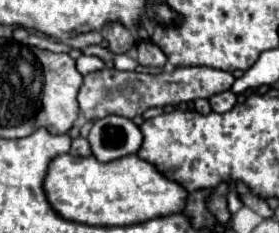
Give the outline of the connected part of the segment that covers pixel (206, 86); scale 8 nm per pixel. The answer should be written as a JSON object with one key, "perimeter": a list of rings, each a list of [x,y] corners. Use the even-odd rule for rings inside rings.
{"perimeter":[[[177,67],[171,73],[159,73],[159,75],[103,69],[85,75],[83,87],[79,91],[79,107],[87,121],[97,121],[107,115],[123,115],[133,119],[135,115],[141,115],[149,107],[165,107],[195,99],[209,99],[217,93],[231,89],[233,81],[235,77],[231,73],[211,67]]]}

